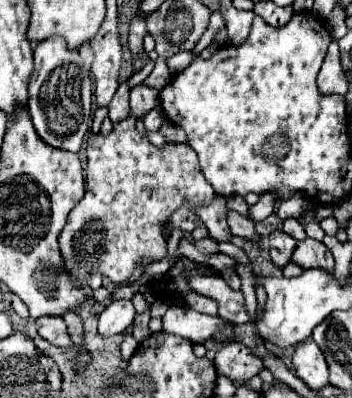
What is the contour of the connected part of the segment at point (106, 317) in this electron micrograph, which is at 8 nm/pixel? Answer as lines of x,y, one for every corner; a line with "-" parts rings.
115,300
99,316
99,334
103,336
121,334
125,328
131,326
133,318
135,318
135,308
131,300

